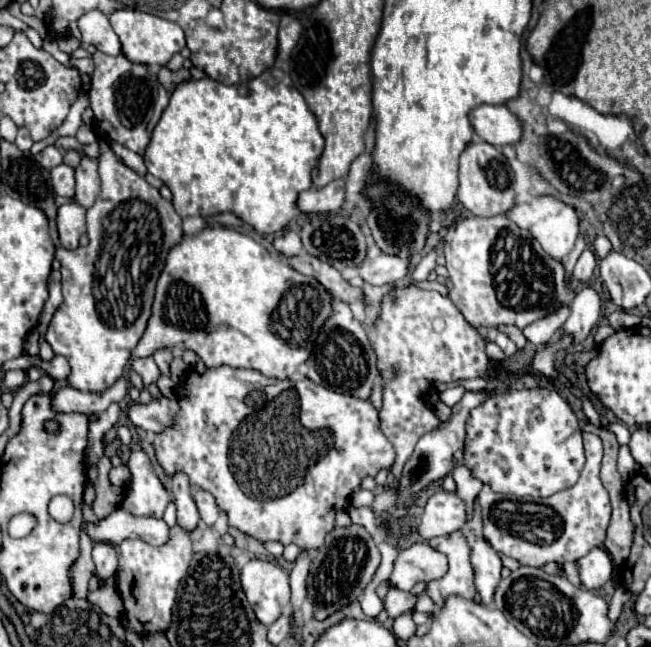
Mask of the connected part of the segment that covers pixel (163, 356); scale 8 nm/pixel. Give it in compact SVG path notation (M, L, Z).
M159 348L153 352L153 358L161 370L161 374L169 374L169 362L171 362L171 354L173 350L171 348Z

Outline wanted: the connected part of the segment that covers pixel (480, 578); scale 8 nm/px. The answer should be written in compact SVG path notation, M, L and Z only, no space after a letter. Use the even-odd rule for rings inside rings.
M475 500L473 506L473 518L465 522L461 528L465 534L469 548L471 548L471 562L475 570L475 588L479 592L479 598L483 604L493 602L493 592L501 580L501 558L499 552L493 550L493 546L483 536L483 520L481 520L481 506Z

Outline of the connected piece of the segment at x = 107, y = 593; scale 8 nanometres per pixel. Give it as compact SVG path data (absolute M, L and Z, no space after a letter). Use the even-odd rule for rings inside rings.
M101 588L101 590L89 592L87 600L91 604L97 604L111 618L119 618L121 616L123 602L121 602L121 596L119 596L119 592L115 588Z

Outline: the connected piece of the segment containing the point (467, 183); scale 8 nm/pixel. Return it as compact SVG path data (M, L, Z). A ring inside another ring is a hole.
M475 140L459 160L459 192L457 200L465 206L467 212L475 216L495 216L505 214L515 206L515 188L509 174L507 158L493 144Z

